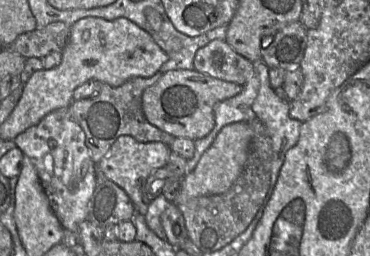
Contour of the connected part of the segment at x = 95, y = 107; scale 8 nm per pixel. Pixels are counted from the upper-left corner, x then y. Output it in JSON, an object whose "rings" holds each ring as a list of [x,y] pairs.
{"rings":[[[158,71],[151,77],[136,77],[118,87],[102,83],[101,91],[96,97],[74,100],[71,103],[71,118],[83,129],[86,145],[96,164],[110,150],[116,139],[123,135],[131,136],[139,142],[162,142],[167,146],[174,141],[174,136],[158,129],[146,119],[142,107],[144,91],[154,85],[163,74]]]}

